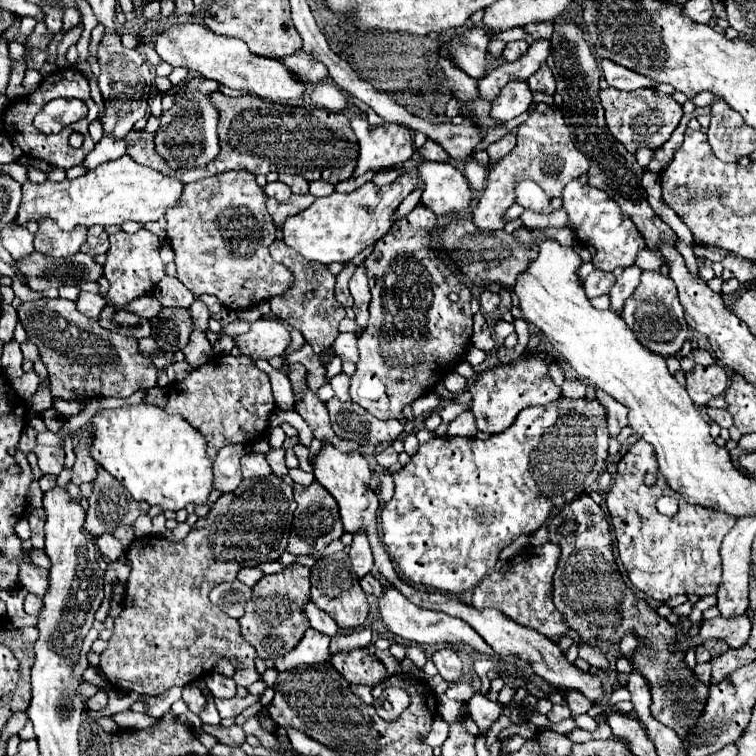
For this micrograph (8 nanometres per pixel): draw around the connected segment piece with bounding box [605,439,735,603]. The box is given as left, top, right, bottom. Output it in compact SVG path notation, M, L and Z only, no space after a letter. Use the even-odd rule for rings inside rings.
M639 439L617 463L617 477L613 487L607 491L605 497L605 507L611 515L611 523L613 523L613 531L615 531L615 539L617 539L617 549L619 549L619 559L629 575L629 581L633 583L633 587L637 587L639 591L647 593L649 597L665 603L667 599L675 597L675 595L715 595L717 587L719 587L719 579L721 579L721 571L719 571L719 549L723 543L723 537L727 535L727 531L731 531L731 527L735 525L735 519L727 517L725 513L717 513L699 505L691 505L685 499L681 499L671 487L667 487L663 475L659 475L657 469L657 461L655 461L655 451L653 447ZM647 473L653 473L657 477L655 485L645 485L643 479ZM661 495L671 495L677 497L679 501L679 511L673 517L665 517L657 511L655 501Z

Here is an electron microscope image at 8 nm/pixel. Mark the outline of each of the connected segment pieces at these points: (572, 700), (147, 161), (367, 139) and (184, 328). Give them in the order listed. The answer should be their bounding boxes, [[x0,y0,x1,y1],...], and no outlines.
[[563,689,593,717],[126,129,181,175],[351,115,413,177],[151,307,191,351]]

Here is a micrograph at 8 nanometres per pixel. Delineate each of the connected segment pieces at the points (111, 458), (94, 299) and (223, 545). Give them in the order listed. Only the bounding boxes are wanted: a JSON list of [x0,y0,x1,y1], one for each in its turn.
[[91,403,213,511],[77,291,105,319],[99,475,295,695]]

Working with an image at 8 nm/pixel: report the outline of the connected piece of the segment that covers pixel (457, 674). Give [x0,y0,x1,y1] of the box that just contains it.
[433,647,463,681]

